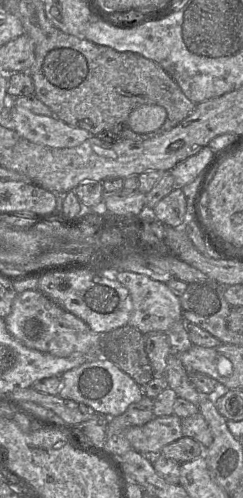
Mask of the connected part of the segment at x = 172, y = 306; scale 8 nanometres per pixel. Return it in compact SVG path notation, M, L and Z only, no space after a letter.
M117 271L116 279L127 288L130 294L131 316L128 325L136 328L142 334L151 332L167 333L175 322L183 319L180 297L165 283L152 280L146 275L129 271Z

